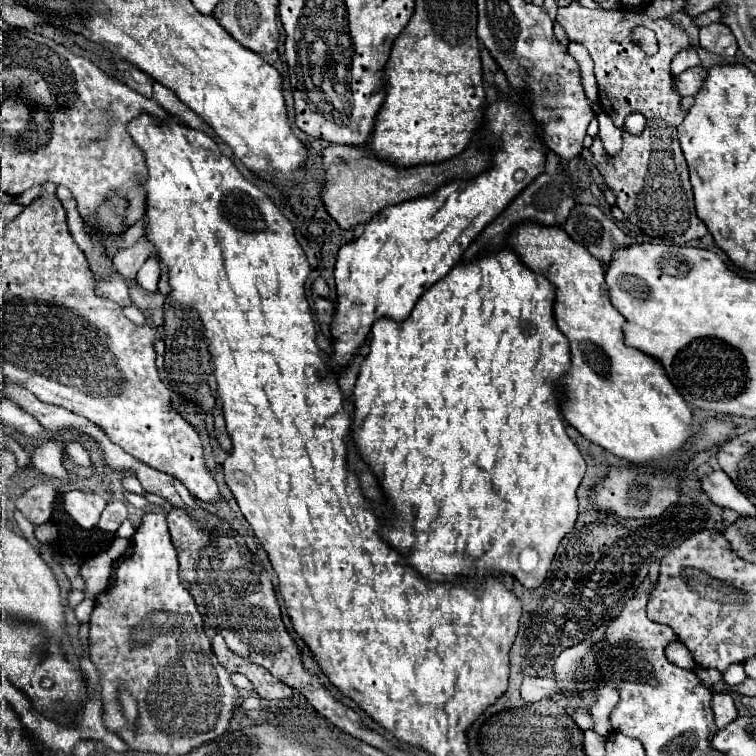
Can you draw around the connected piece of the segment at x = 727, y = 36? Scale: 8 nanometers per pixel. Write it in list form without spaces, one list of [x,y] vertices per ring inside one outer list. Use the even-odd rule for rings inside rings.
[[[705,26],[701,28],[701,48],[719,54],[725,58],[733,58],[737,54],[737,40],[725,26]]]

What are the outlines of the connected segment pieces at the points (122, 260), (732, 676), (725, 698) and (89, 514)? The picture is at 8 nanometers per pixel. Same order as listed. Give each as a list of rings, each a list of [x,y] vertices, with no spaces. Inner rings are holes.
[[[137,240],[131,248],[121,250],[115,256],[115,264],[119,268],[119,272],[123,272],[123,276],[127,278],[135,278],[135,272],[141,268],[141,264],[147,260],[147,256],[151,256],[153,248],[149,250],[149,244],[145,244],[145,240]]]
[[[733,664],[733,668],[727,668],[727,670],[723,672],[723,680],[725,680],[729,686],[741,684],[741,682],[747,678],[741,668],[743,668],[743,664]]]
[[[713,694],[711,704],[713,704],[717,728],[725,728],[725,724],[731,724],[737,718],[737,708],[729,694]]]
[[[71,490],[63,496],[65,502],[65,510],[67,514],[83,528],[83,530],[91,530],[97,526],[101,512],[107,504],[107,500],[99,494],[83,494],[81,490]]]

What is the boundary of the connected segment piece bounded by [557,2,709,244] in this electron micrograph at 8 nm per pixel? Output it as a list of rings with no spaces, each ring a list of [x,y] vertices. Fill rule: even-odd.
[[[571,2],[557,10],[557,22],[565,28],[569,40],[589,50],[595,62],[599,104],[601,110],[611,116],[613,124],[623,128],[625,116],[631,112],[643,112],[647,118],[641,136],[623,132],[623,146],[617,156],[605,152],[599,136],[593,138],[589,148],[597,170],[617,194],[617,208],[621,208],[625,218],[649,238],[669,238],[673,244],[701,240],[709,230],[695,214],[689,172],[677,140],[677,126],[687,116],[687,110],[681,108],[681,96],[673,88],[671,76],[671,60],[679,50],[689,48],[689,36],[667,18],[651,20],[645,10],[623,6],[617,10],[589,10],[579,2]],[[635,26],[645,26],[655,32],[659,42],[657,54],[647,56],[639,44],[631,40],[629,30]]]

